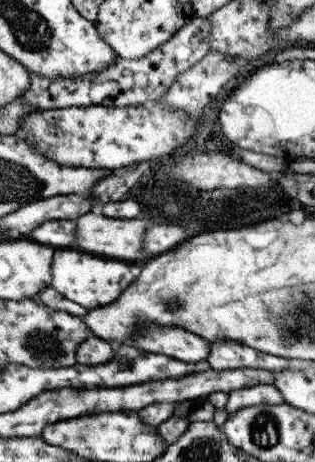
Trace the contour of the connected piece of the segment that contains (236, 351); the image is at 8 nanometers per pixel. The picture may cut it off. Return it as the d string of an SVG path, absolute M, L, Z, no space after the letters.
M217 339L211 345L207 361L213 369L223 370L253 367L275 372L275 370L289 368L289 359L287 358L255 351L255 349L247 347L245 343L237 345L237 343L231 343L229 339Z

